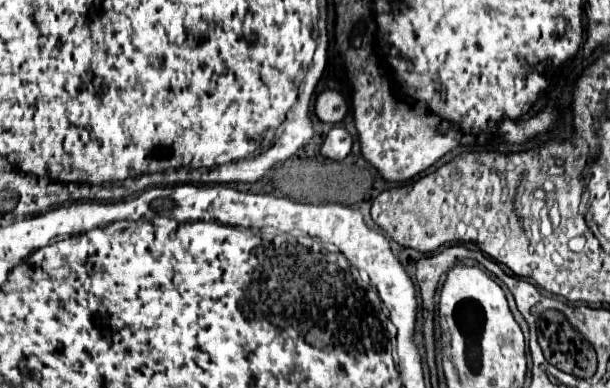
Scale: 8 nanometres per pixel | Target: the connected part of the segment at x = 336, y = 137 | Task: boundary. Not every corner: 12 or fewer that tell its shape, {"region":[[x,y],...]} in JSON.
{"region":[[333,126],[321,154],[343,160],[351,152],[353,136],[343,126]]}

